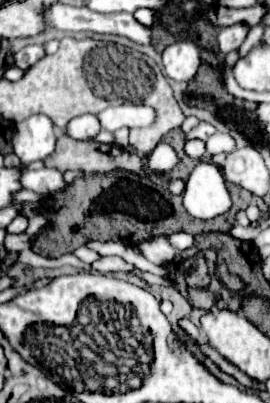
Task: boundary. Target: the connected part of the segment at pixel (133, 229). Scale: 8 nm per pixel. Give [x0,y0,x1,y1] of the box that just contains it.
[32,170,252,258]

